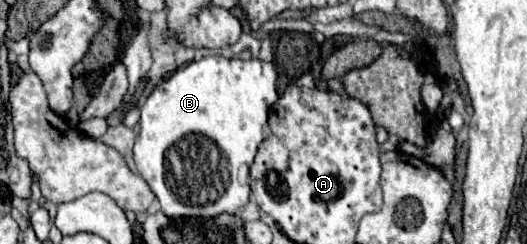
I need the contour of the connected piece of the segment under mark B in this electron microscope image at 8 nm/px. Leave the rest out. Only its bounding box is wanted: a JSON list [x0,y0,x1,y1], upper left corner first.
[134,56,278,218]

